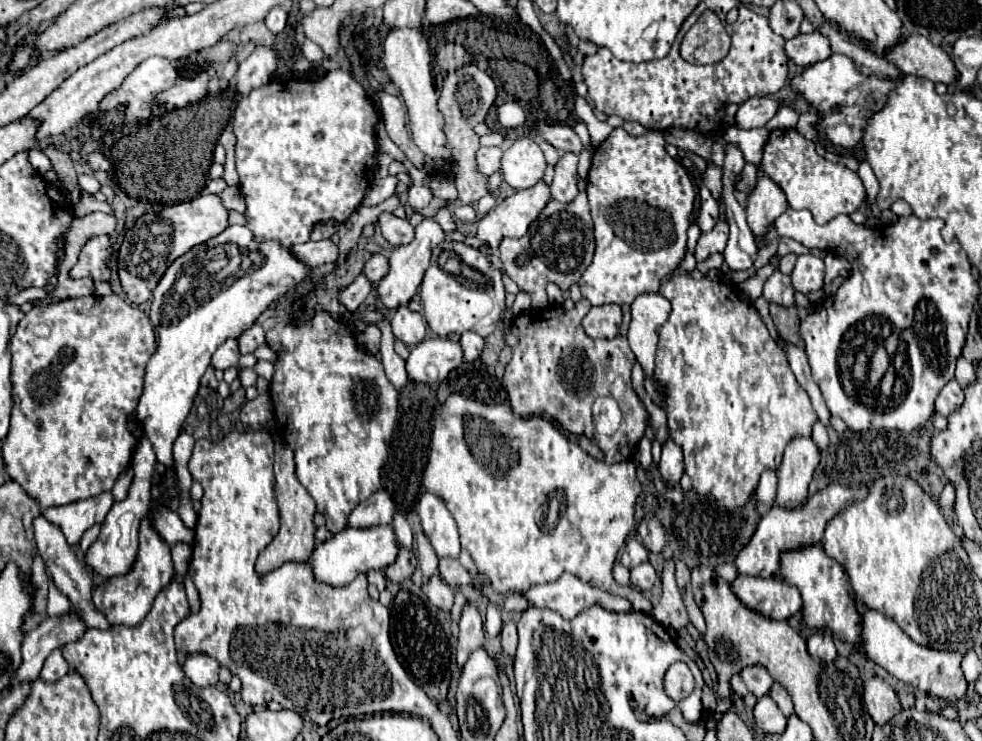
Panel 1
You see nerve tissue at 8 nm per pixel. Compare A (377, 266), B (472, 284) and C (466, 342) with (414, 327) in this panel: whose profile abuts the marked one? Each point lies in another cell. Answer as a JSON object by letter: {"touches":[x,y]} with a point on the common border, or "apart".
{"A":"apart","B":{"touches":[425,319]},"C":"apart"}

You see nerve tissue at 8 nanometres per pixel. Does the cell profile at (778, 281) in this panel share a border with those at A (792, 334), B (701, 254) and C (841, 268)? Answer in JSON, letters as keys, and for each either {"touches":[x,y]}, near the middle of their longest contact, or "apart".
{"A":{"touches":[782,305]},"B":"apart","C":"apart"}

